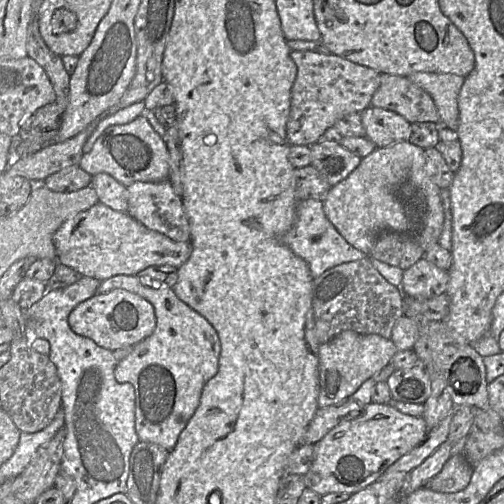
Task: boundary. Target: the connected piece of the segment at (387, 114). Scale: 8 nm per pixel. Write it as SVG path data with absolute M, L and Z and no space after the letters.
M369 106L360 115L365 137L372 141L376 148L408 141L410 137L411 124L395 112Z

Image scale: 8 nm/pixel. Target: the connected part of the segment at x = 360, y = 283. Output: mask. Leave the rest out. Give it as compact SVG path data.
M369 257L326 270L312 283L312 309L319 344L346 330L390 339L396 320L404 315L404 297L400 288L391 285L374 268Z

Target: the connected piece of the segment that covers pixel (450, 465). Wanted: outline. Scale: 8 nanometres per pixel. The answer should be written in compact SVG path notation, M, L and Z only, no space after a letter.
M453 454L441 471L428 482L426 488L441 493L455 493L466 488L471 475L472 466L463 454Z

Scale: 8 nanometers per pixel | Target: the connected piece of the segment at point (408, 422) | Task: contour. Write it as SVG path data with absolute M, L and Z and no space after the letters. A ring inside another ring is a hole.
M370 403L360 416L337 425L314 444L313 461L304 476L305 485L319 496L328 493L357 493L377 481L394 462L420 444L428 431L422 416L401 413L391 404Z

